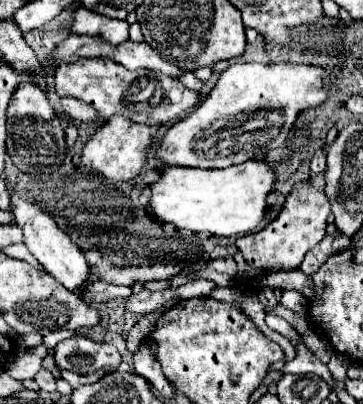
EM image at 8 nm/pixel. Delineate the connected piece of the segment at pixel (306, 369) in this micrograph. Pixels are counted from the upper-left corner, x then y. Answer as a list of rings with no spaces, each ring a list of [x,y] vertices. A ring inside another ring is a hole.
[[[299,344],[297,348],[297,358],[293,362],[289,362],[287,366],[281,368],[281,374],[315,374],[319,378],[323,378],[331,388],[333,388],[333,376],[327,368],[327,364],[323,364],[305,344]]]

